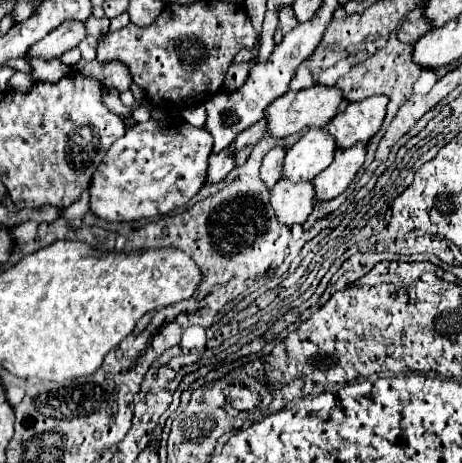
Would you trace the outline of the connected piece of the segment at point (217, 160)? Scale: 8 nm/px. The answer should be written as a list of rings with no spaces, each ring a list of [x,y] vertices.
[[[232,146],[230,148],[224,148],[222,152],[218,154],[212,154],[208,158],[208,178],[206,182],[208,184],[216,184],[220,180],[226,178],[226,174],[234,168],[234,158],[232,158]]]

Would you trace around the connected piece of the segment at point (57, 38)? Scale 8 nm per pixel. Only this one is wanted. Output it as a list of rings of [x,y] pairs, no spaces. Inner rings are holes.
[[[62,22],[56,30],[52,30],[52,34],[36,42],[28,50],[28,56],[54,60],[54,58],[60,58],[66,50],[78,46],[84,38],[86,38],[84,22]]]

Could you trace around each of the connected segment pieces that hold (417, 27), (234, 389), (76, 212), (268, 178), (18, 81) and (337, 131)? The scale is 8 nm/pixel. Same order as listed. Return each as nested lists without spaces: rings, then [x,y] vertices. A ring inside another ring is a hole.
[[[424,18],[418,20],[416,24],[404,22],[404,24],[400,26],[400,30],[398,30],[398,40],[404,42],[404,44],[414,44],[418,38],[422,38],[422,34],[428,32],[428,28],[432,28],[432,26],[430,26],[428,20],[424,20]]]
[[[236,384],[224,388],[224,398],[226,398],[226,404],[230,404],[232,408],[238,408],[238,410],[252,410],[260,402],[260,396],[252,394],[252,390],[236,386]]]
[[[86,190],[86,192],[80,196],[80,200],[78,200],[78,202],[74,202],[72,206],[68,206],[68,208],[64,208],[64,210],[62,210],[60,218],[64,218],[64,220],[82,218],[82,216],[88,212],[88,200],[90,200],[90,196],[88,196],[88,190]]]
[[[276,146],[264,156],[264,162],[262,162],[262,168],[260,168],[260,180],[264,182],[264,186],[272,188],[282,178],[284,154],[286,154],[286,148]]]
[[[16,72],[10,80],[8,80],[8,88],[10,90],[30,90],[34,84],[34,78],[30,74],[24,72]]]
[[[372,96],[362,102],[348,104],[344,112],[330,120],[326,132],[332,134],[338,148],[350,148],[356,142],[368,142],[380,130],[386,104],[388,96]]]

